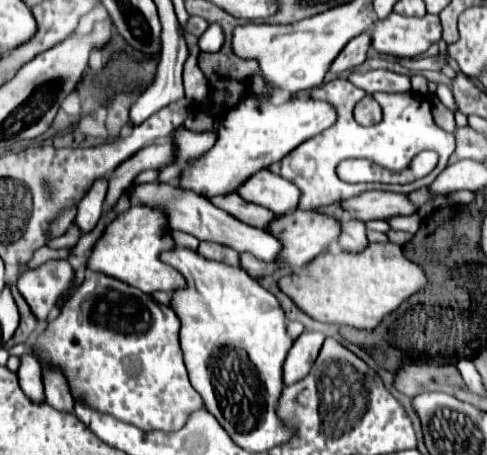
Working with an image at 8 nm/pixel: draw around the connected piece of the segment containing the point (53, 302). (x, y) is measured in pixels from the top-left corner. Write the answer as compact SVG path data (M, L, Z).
M49 261L45 265L41 265L35 271L27 271L17 279L17 289L21 291L21 295L25 297L25 301L29 303L33 315L37 317L37 321L45 321L49 317L49 313L53 309L61 309L59 301L65 293L73 293L77 287L71 285L71 281L75 279L75 269L69 263L61 263L61 261Z

